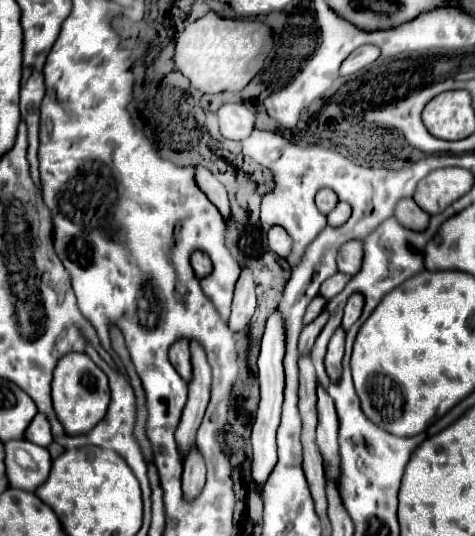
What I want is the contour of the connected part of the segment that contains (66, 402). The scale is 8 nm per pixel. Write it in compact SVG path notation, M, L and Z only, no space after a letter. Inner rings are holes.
M69 353L59 359L53 373L51 389L53 389L53 407L55 407L57 419L61 421L61 425L69 435L87 433L107 413L107 407L109 407L107 375L85 353Z

